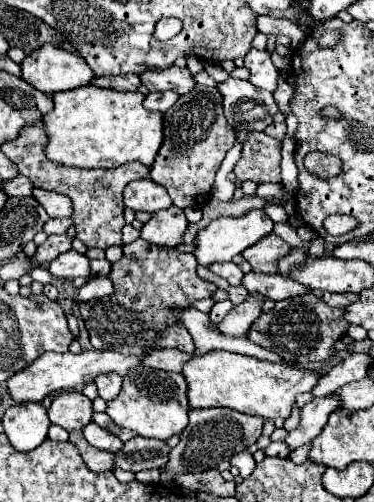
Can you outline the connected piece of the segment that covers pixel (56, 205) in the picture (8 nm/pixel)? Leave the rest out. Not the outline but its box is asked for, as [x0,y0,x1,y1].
[33,188,73,218]

